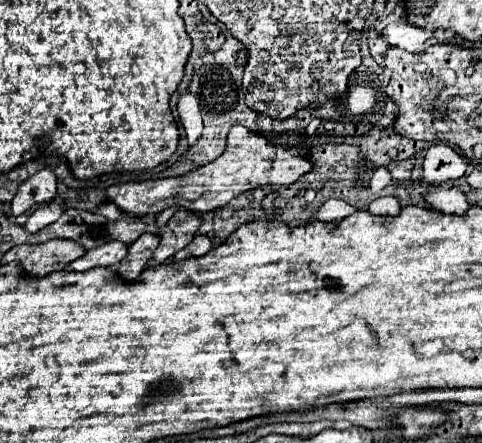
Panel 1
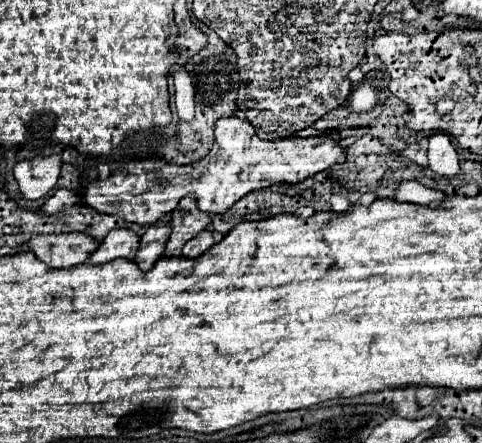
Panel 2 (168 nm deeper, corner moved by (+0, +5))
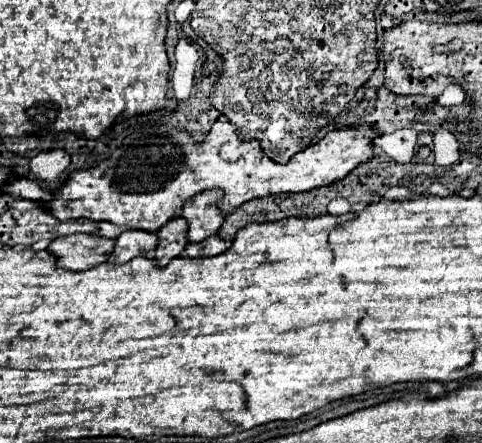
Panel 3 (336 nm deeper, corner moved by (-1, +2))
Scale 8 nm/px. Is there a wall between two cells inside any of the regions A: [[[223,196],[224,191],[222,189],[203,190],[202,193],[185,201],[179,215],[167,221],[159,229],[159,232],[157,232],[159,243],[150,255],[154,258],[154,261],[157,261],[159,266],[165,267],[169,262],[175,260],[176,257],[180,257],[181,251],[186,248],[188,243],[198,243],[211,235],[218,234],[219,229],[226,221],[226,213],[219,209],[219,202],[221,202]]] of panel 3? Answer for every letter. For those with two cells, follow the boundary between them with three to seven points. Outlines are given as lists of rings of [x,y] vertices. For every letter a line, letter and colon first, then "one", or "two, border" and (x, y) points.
A: two, border (178, 215), (186, 221), (186, 237), (190, 242)

